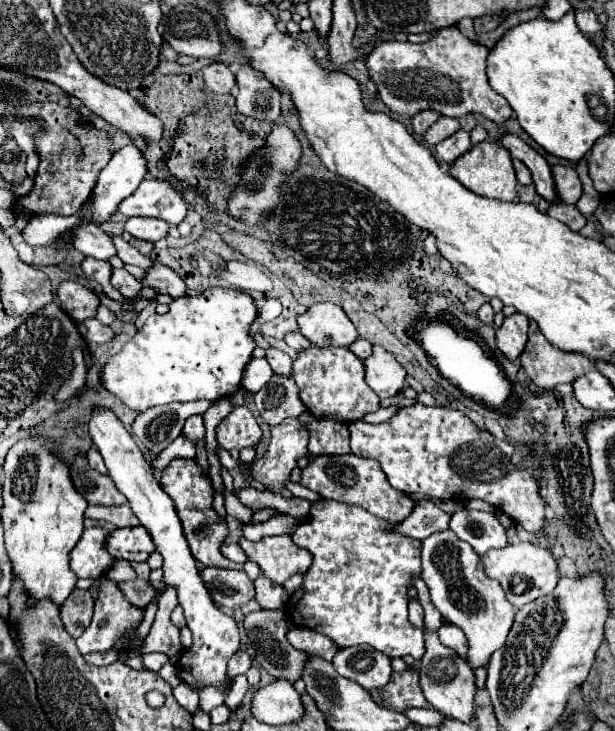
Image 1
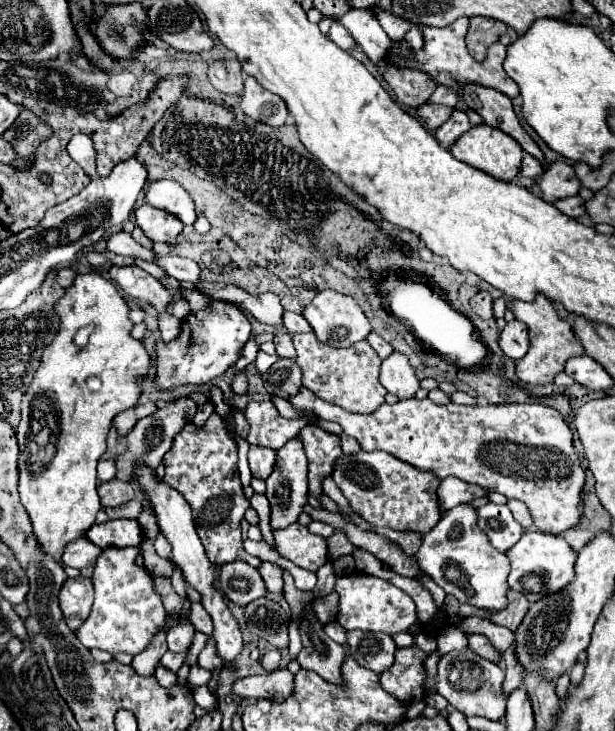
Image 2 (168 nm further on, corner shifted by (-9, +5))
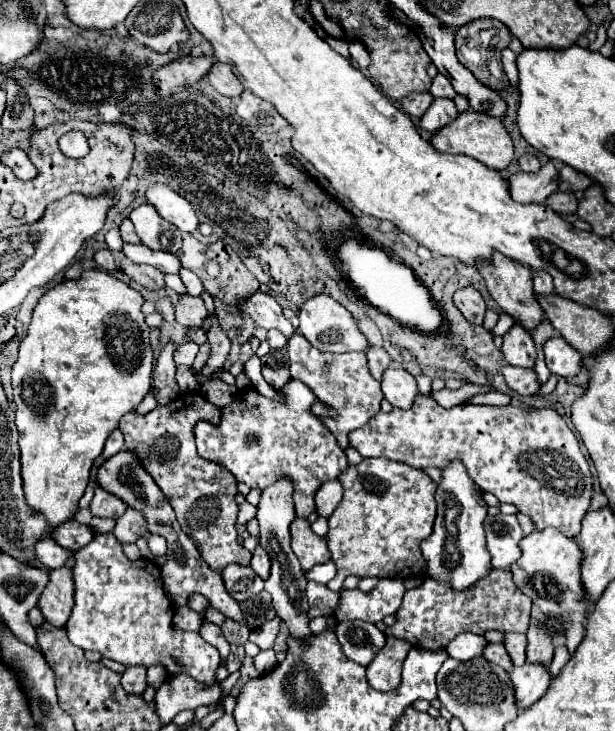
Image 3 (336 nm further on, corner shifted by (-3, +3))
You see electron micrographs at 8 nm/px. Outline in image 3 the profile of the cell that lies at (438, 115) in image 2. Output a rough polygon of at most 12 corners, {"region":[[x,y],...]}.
{"region":[[412,93],[400,99],[400,107],[412,117],[432,103],[430,93]]}

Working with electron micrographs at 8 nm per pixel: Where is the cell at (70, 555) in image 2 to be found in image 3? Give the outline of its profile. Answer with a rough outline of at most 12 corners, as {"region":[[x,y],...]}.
{"region":[[50,537],[36,543],[36,559],[56,569],[72,557]]}

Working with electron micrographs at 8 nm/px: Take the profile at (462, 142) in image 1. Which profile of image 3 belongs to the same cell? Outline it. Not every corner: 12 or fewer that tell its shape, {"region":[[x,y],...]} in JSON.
{"region":[[436,97],[420,125],[434,133],[458,117],[452,99]]}

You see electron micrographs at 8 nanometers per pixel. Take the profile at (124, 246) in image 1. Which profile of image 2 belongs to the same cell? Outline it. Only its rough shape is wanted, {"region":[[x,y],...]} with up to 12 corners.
{"region":[[156,255],[154,263],[178,281],[196,283],[200,267],[186,257]]}

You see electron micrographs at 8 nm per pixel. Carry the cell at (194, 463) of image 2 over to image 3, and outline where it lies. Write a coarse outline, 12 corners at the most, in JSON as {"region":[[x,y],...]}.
{"region":[[202,393],[120,419],[126,449],[164,491],[214,571],[248,565],[236,479],[198,455],[220,421]]}

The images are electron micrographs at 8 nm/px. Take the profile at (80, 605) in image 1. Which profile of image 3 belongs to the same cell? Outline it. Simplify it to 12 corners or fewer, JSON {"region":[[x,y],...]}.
{"region":[[50,571],[38,607],[50,625],[66,625],[74,607],[72,573]]}

